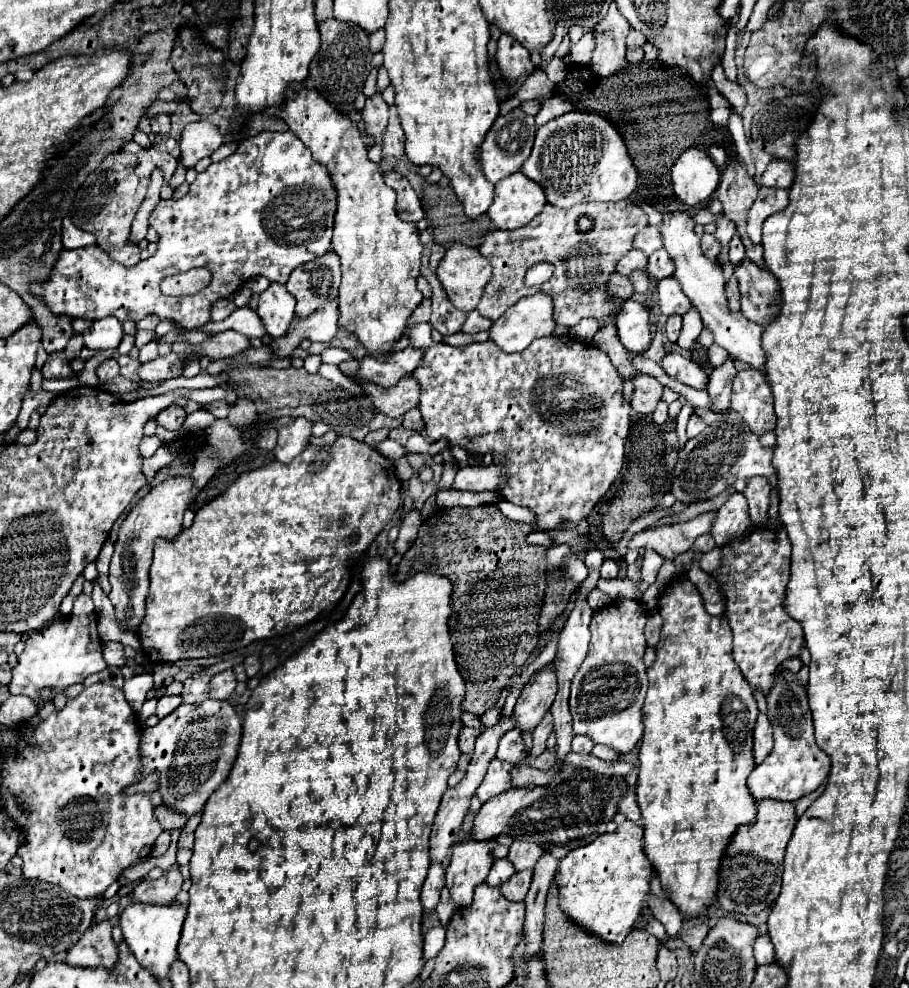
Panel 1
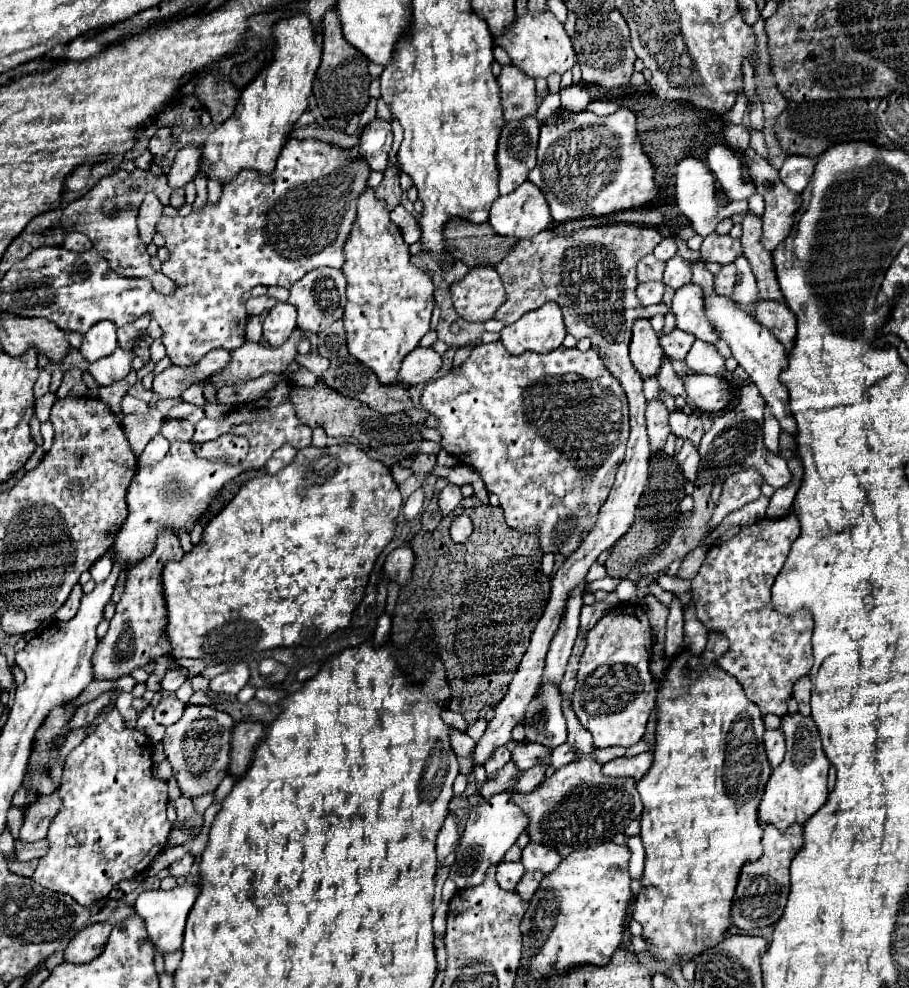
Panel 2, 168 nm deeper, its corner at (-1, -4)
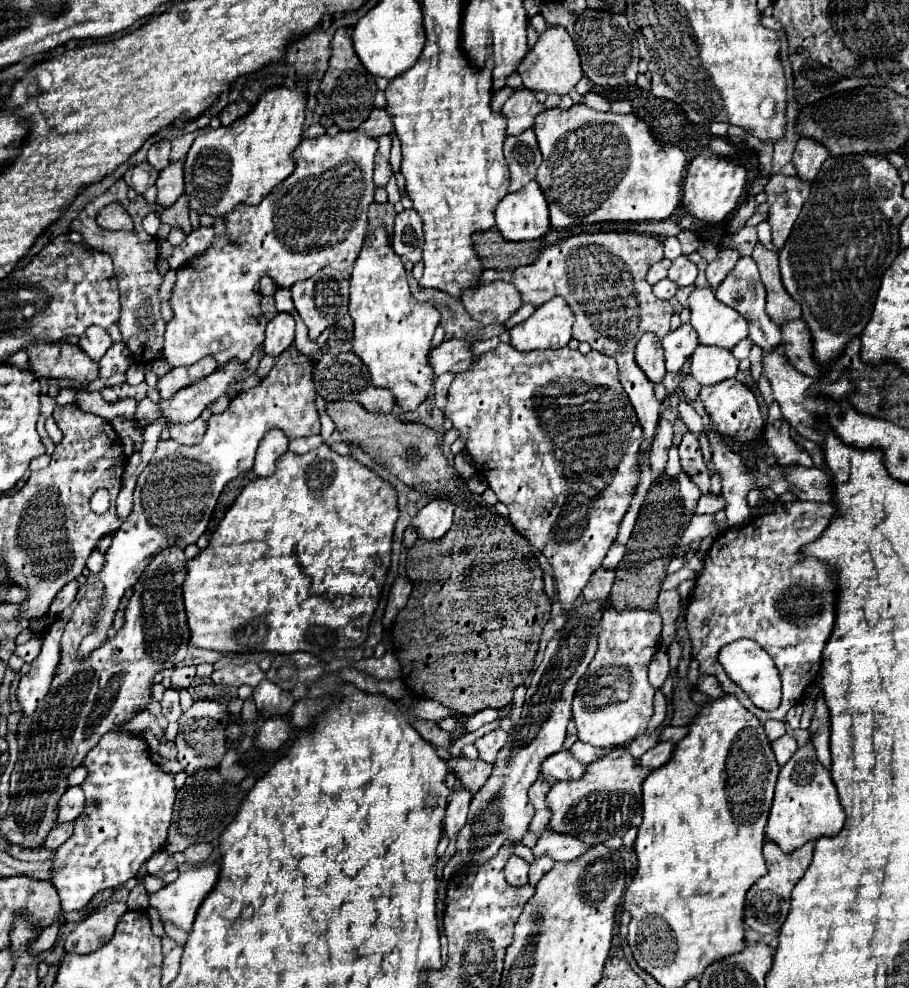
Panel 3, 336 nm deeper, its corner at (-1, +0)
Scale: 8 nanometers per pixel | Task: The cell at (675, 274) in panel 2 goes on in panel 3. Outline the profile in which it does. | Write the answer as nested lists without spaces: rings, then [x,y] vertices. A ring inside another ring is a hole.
[[[685,255],[677,257],[669,269],[669,279],[675,281],[677,285],[685,287],[685,285],[693,285],[693,281],[697,279],[697,267],[695,263],[691,263]]]

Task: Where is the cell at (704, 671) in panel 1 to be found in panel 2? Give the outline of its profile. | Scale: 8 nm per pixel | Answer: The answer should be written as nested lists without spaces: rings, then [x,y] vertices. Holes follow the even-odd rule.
[[[709,631],[701,655],[687,651],[677,655],[669,665],[657,689],[653,765],[637,781],[643,801],[641,839],[645,847],[645,871],[641,883],[645,891],[637,895],[631,915],[643,925],[643,937],[653,945],[651,953],[665,961],[665,969],[671,969],[679,959],[693,959],[725,937],[731,925],[729,913],[739,871],[745,861],[755,861],[763,853],[763,827],[757,821],[757,803],[771,775],[763,747],[765,725],[761,711],[745,697],[741,683],[715,665],[715,659],[728,650],[728,639],[720,632]]]

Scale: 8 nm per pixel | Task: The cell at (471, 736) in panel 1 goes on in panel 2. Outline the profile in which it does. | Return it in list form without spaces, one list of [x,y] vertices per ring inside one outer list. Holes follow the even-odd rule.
[[[451,729],[451,745],[453,745],[453,751],[459,755],[459,757],[467,757],[473,753],[475,749],[475,741],[463,733],[463,731],[455,731]]]

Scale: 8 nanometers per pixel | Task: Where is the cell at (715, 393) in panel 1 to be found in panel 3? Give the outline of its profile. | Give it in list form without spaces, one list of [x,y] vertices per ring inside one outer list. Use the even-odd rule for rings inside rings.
[[[687,433],[683,437],[683,441],[679,443],[679,457],[681,457],[683,473],[689,475],[691,481],[697,483],[697,487],[701,491],[709,491],[709,477],[711,475],[707,473],[707,467],[703,463],[699,439],[693,433]]]

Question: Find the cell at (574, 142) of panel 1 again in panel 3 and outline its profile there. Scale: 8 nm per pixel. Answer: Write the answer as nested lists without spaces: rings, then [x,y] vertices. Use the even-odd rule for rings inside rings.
[[[573,105],[567,111],[547,109],[535,117],[533,131],[543,153],[537,183],[547,199],[553,229],[605,221],[663,221],[677,209],[687,159],[679,147],[657,143],[647,123],[635,115],[599,113],[585,105]]]

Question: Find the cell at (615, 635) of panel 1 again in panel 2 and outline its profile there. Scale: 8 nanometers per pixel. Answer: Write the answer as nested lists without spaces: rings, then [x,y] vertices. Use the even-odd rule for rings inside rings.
[[[633,605],[633,609],[615,607],[599,623],[587,633],[587,647],[579,661],[577,687],[573,697],[573,711],[581,725],[593,735],[595,747],[631,747],[641,741],[645,733],[647,719],[655,707],[657,685],[649,673],[649,655],[651,655],[651,625],[641,605]]]

